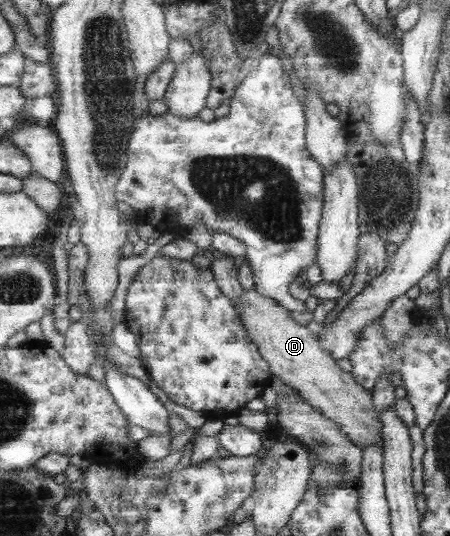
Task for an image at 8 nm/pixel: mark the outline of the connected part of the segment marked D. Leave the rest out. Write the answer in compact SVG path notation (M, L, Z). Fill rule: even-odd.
M245 289L242 297L235 302L235 307L252 343L258 346L261 355L268 360L274 375L280 377L285 385L294 388L314 408L342 425L343 431L361 449L372 445L384 448L384 423L376 411L372 391L364 389L352 372L345 372L337 365L333 356L324 350L319 334L312 333L307 326L297 324L291 311L281 307L275 299L261 295L256 289Z

